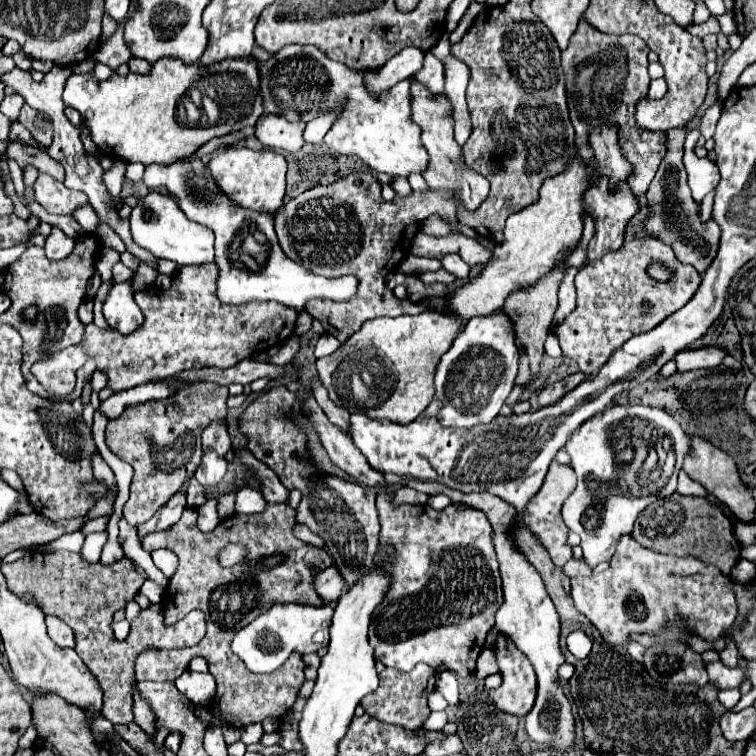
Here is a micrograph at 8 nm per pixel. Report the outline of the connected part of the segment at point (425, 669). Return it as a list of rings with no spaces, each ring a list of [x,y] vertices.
[[[419,663],[409,673],[397,669],[385,669],[383,673],[379,673],[379,687],[363,697],[360,704],[366,713],[383,722],[416,730],[431,715],[427,707],[427,697],[433,693],[433,689],[435,689],[435,669],[425,663]]]

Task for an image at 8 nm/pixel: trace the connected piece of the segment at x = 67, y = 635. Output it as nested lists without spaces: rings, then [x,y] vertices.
[[[47,615],[45,621],[47,621],[49,637],[51,637],[59,647],[73,647],[75,637],[73,637],[71,627],[67,627],[61,619],[57,619],[57,617],[53,617],[53,615]]]

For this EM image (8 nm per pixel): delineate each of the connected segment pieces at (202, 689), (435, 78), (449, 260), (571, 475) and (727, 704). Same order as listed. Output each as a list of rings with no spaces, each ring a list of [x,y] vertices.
[[[186,670],[175,681],[175,685],[195,705],[209,705],[213,701],[213,697],[215,697],[215,691],[217,691],[215,677],[209,672],[199,673]]]
[[[431,53],[425,57],[425,67],[417,71],[413,79],[421,79],[427,87],[431,87],[431,91],[443,91],[443,67]]]
[[[457,253],[445,255],[441,259],[441,263],[443,263],[443,269],[449,271],[449,273],[453,273],[457,279],[465,279],[469,275],[469,265]]]
[[[553,461],[549,465],[549,471],[547,471],[547,477],[543,481],[539,495],[529,501],[529,511],[525,511],[525,515],[523,515],[525,523],[529,523],[529,529],[537,531],[537,535],[541,535],[541,541],[545,543],[545,547],[549,547],[549,555],[553,555],[553,561],[559,567],[563,567],[571,559],[571,547],[567,545],[569,529],[561,519],[561,505],[573,493],[573,489],[575,489],[575,471],[571,469],[571,465],[561,465],[561,463]]]
[[[729,689],[729,691],[721,691],[721,693],[719,693],[719,701],[721,701],[721,705],[723,705],[725,709],[735,707],[735,703],[739,701],[739,697],[741,697],[739,689]]]

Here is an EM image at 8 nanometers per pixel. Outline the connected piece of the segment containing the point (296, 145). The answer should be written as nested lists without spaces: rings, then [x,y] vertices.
[[[265,115],[265,119],[255,125],[255,137],[265,147],[297,153],[305,143],[303,129],[305,129],[305,123],[289,123],[283,117]]]

